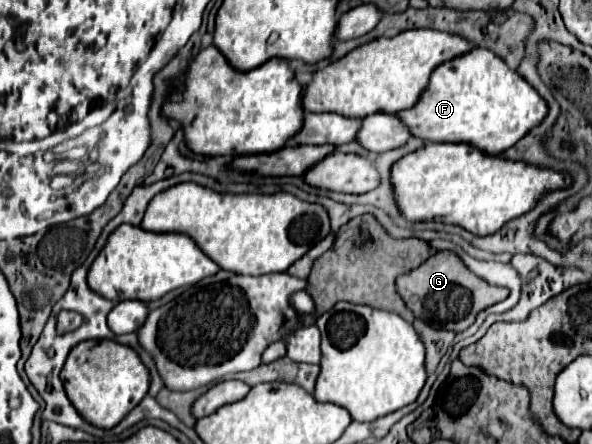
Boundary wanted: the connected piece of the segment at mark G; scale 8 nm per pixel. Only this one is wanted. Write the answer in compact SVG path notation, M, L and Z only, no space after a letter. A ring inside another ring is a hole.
M435 252L419 268L399 276L395 286L415 318L427 322L433 328L445 328L453 332L463 332L469 328L481 310L501 302L509 294L507 288L491 286L481 282L481 278L475 278L475 274L469 274L469 270L463 268L461 258L453 252Z

